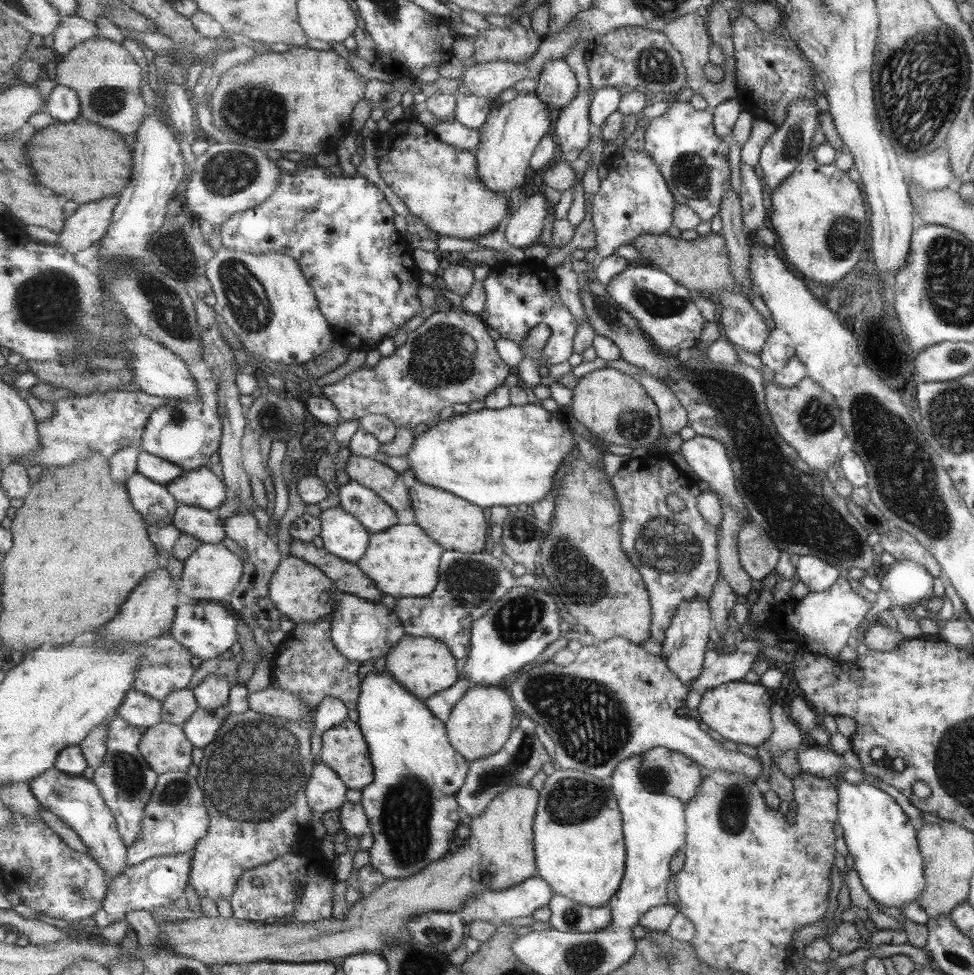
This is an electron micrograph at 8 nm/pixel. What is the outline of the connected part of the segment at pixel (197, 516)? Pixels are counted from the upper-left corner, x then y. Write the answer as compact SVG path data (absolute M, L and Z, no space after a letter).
M181 502L174 518L174 525L182 534L196 536L205 544L219 544L228 537L224 521L217 512Z

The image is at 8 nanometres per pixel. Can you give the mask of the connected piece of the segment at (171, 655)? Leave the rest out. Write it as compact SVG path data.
M171 632L168 636L155 639L155 644L150 642L142 647L140 672L138 672L136 684L133 686L133 688L162 701L173 692L189 688L192 676L197 669L193 668L193 664L191 664L193 655L189 652L189 649L175 639Z

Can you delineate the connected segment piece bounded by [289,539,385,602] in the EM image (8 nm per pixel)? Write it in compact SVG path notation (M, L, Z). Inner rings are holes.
M292 539L289 550L291 556L309 561L323 570L335 582L339 592L373 602L381 602L385 596L383 591L379 591L376 582L371 580L357 563L343 560L325 547L317 548L313 543Z

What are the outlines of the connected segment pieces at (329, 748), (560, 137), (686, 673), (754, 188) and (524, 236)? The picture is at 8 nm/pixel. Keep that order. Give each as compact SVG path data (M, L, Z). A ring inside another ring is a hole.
M350 719L325 732L321 760L339 774L350 790L363 791L376 779L364 732L358 722Z
M594 88L578 92L556 120L556 140L562 151L561 160L575 164L581 153L588 150L594 127L590 118L590 106Z
M682 601L666 632L664 651L661 655L667 661L667 666L676 672L685 684L693 685L703 674L708 651L707 644L709 639L713 638L713 623L712 604L709 601Z
M740 163L740 211L743 228L754 233L764 223L767 215L761 199L761 184L753 172L753 166Z
M540 189L539 194L523 198L519 210L512 214L507 225L505 237L509 245L525 249L538 240L547 218L547 200Z

